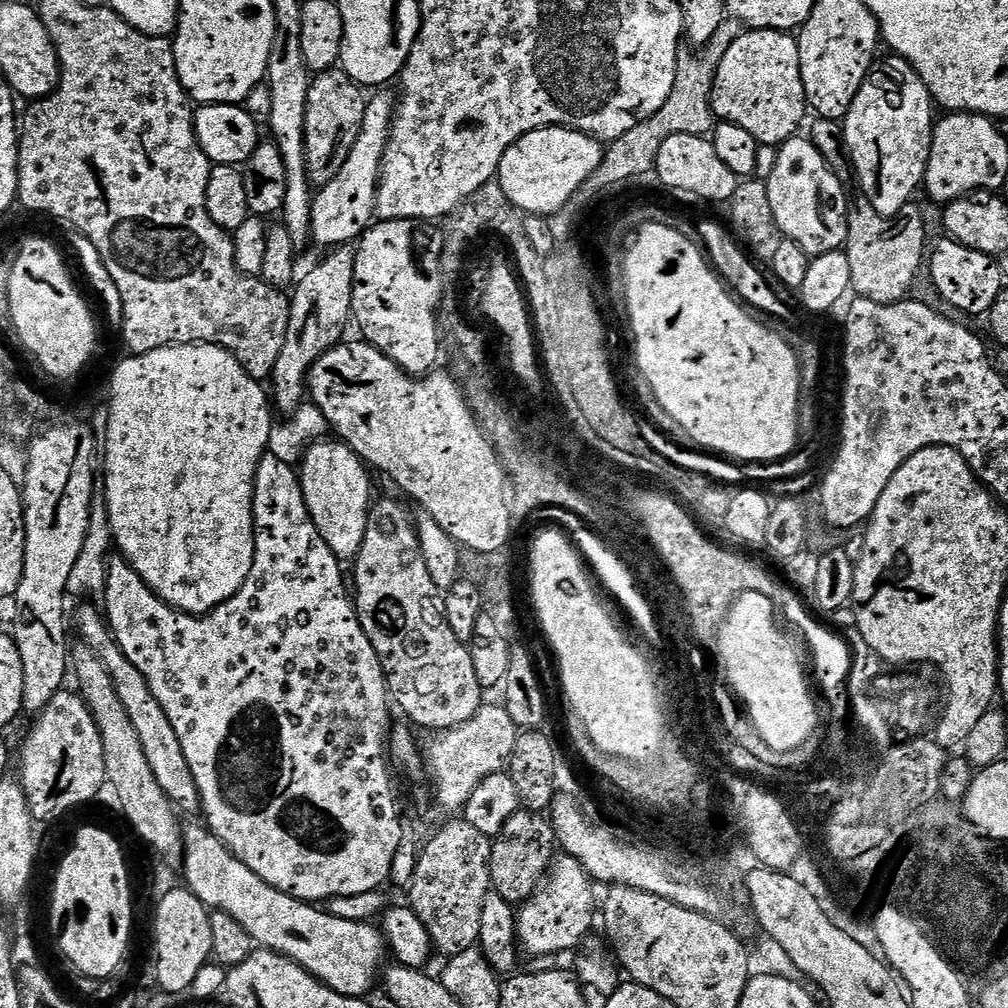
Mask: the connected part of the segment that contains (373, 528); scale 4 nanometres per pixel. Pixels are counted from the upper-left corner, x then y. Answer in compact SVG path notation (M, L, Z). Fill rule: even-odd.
M384 500L380 508L371 509L366 538L360 547L360 555L354 561L354 603L360 615L362 630L366 630L384 667L384 676L388 680L388 690L394 697L395 707L397 704L414 723L424 728L447 730L474 718L474 714L482 707L482 689L469 645L459 640L448 625L445 597L436 588L427 562L420 552L420 545L413 536L413 525L408 525L407 514L396 508L394 501Z

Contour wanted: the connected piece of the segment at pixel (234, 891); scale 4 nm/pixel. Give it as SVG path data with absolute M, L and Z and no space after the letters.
M201 828L185 829L182 836L184 841L182 873L184 872L186 876L184 882L189 891L210 910L226 912L234 917L250 933L257 945L289 957L336 993L356 999L369 995L368 992L381 971L382 958L384 954L386 955L386 941L379 927L367 921L358 922L338 918L321 907L307 901L296 900L291 895L274 890L233 855L215 835Z

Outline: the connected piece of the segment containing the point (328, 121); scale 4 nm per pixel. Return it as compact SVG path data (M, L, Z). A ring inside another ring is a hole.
M341 68L325 69L311 79L305 120L307 170L311 185L328 182L327 159L332 158L339 165L349 156L365 116L367 99L363 94L363 89Z

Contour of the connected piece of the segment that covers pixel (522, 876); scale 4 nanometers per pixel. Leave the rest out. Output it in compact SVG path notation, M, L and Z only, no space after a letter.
M532 810L515 812L500 835L495 837L492 846L491 883L494 891L513 906L519 906L532 897L532 893L545 879L553 859L552 848L556 844L556 833L553 832L551 823L540 816L543 815Z

